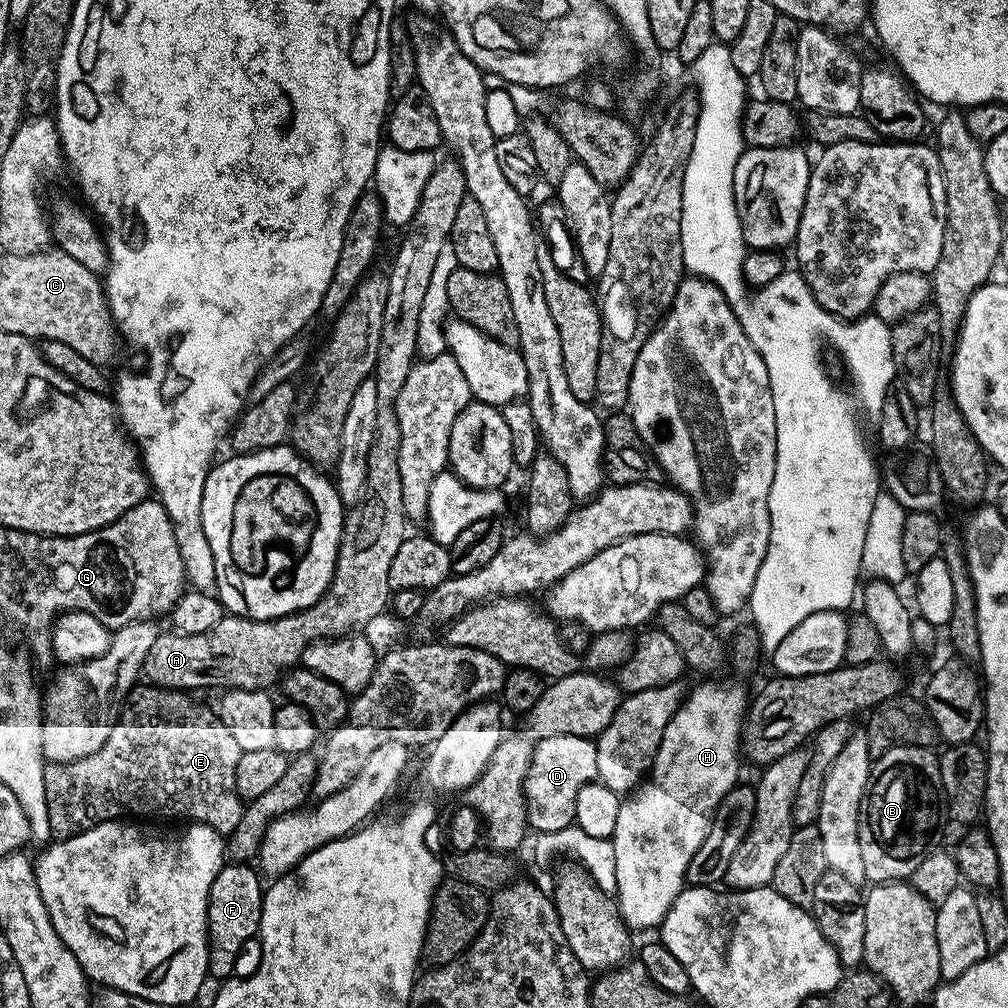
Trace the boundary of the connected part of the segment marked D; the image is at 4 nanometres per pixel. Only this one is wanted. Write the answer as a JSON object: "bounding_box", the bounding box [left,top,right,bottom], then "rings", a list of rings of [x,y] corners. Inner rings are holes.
{"bounding_box":[524,734,598,833],"rings":[[[574,734],[536,740],[528,777],[524,780],[524,798],[528,801],[528,826],[537,833],[566,830],[576,818],[576,799],[582,786],[597,779],[598,754],[595,739]]]}

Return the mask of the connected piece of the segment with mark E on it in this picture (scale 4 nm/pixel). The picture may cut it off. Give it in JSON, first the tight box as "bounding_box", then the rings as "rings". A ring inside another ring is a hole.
{"bounding_box":[44,686,246,837],"rings":[[[155,686],[133,687],[126,697],[128,705],[120,721],[111,725],[102,750],[80,761],[69,764],[49,763],[44,769],[46,802],[50,810],[53,837],[77,836],[107,820],[121,818],[148,818],[144,816],[169,816],[205,824],[221,834],[233,832],[242,822],[246,804],[240,799],[234,770],[238,770],[240,747],[234,734],[226,730],[219,715],[204,704],[191,700],[191,695],[180,690],[165,690]]]}

